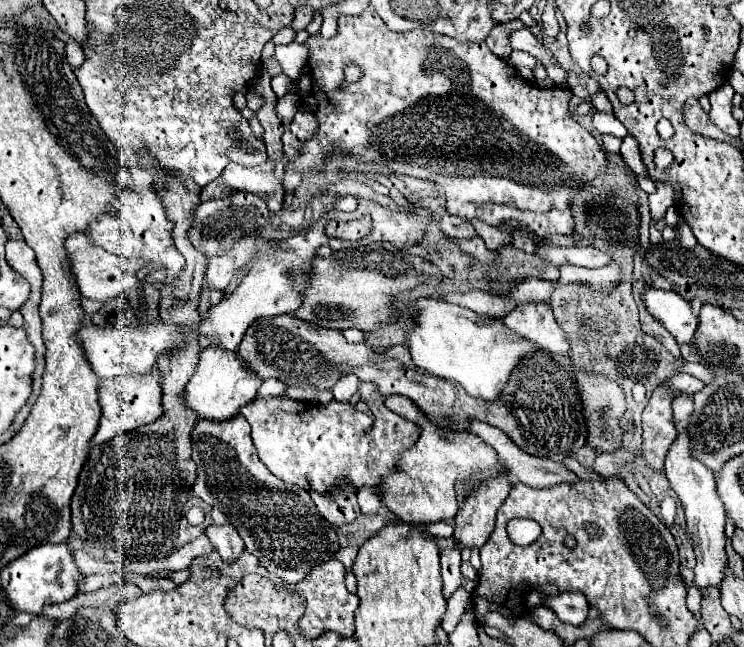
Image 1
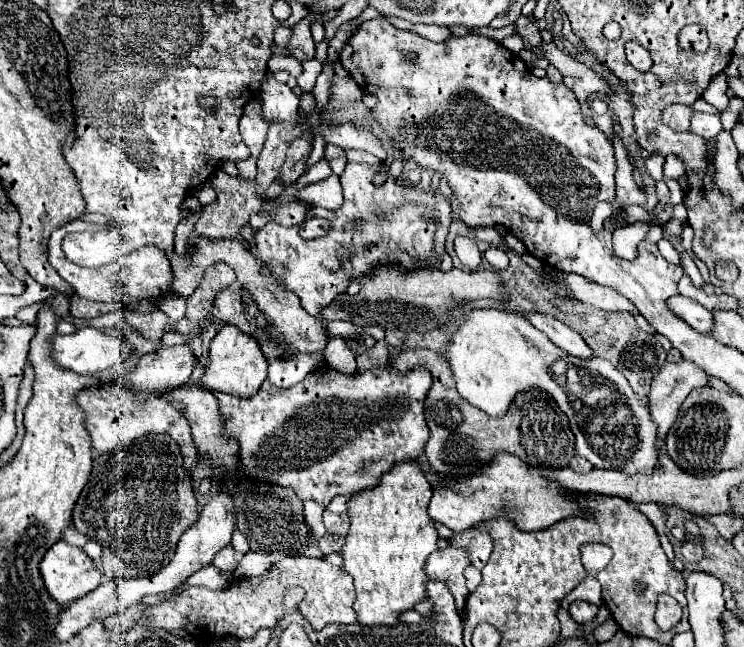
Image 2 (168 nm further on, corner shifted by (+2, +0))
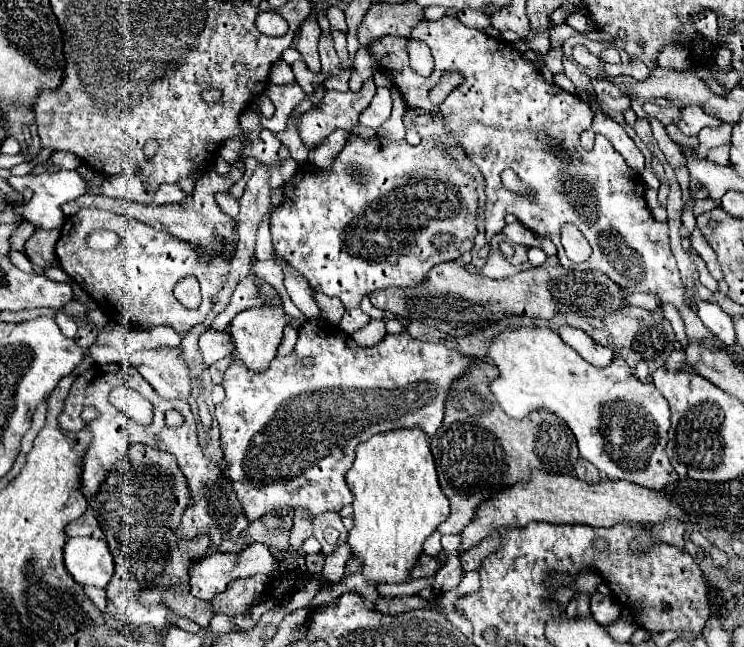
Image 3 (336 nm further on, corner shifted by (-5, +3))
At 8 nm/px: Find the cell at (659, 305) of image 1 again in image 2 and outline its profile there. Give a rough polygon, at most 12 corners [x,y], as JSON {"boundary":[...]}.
{"boundary":[[687,296],[669,298],[669,310],[701,334],[713,326],[711,312]]}

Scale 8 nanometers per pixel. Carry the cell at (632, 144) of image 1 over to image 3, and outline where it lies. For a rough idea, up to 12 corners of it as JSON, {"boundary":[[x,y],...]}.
{"boundary":[[684,107],[678,127],[684,135],[698,135],[720,121],[702,109]]}

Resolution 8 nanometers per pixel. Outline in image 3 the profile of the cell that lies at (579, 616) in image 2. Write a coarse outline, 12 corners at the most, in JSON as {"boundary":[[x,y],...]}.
{"boundary":[[594,593],[590,611],[600,625],[620,617],[622,605],[612,595]]}

